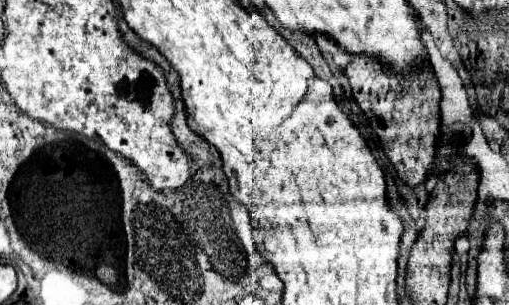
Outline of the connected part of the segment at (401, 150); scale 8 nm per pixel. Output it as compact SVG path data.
M351 57L345 75L351 83L355 103L365 113L369 125L375 129L387 159L397 169L399 179L409 187L421 185L429 177L429 171L435 163L441 101L437 79L431 73L415 73L415 77L409 79L389 75L377 61L367 57Z

